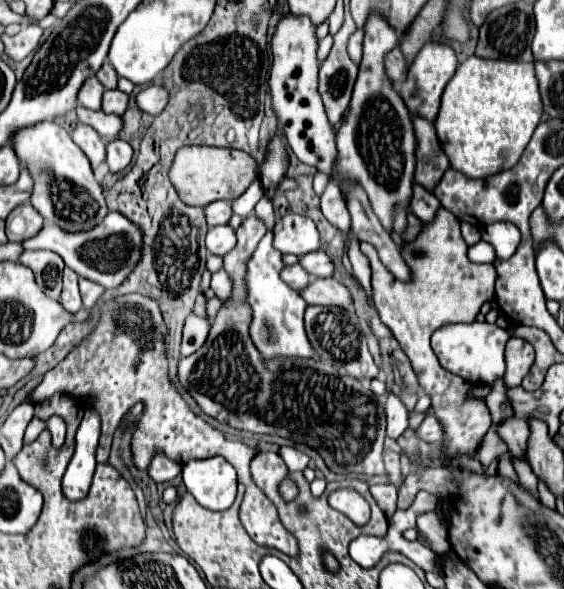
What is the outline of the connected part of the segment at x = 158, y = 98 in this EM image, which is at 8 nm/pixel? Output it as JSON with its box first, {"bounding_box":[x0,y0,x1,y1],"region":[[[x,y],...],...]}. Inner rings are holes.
{"bounding_box":[135,86,169,116],"region":[[[149,86],[149,88],[141,90],[137,94],[137,98],[135,98],[137,106],[141,108],[141,112],[153,114],[153,116],[157,116],[165,108],[167,100],[169,100],[169,96],[167,96],[165,88],[161,88],[161,86]]]}

